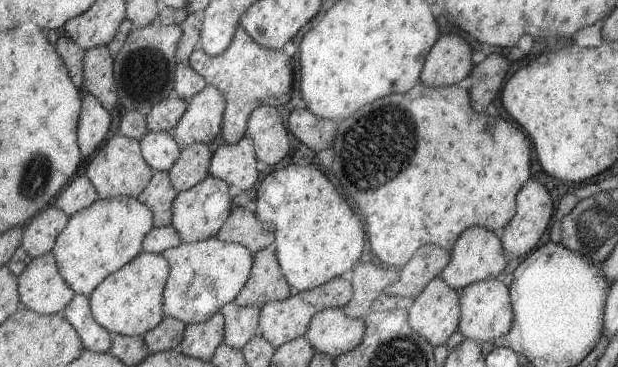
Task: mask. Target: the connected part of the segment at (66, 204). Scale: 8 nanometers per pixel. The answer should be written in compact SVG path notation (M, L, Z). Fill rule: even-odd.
M80 171L60 191L60 195L56 197L53 205L62 210L67 216L71 216L98 199L96 190L92 187L84 172Z

